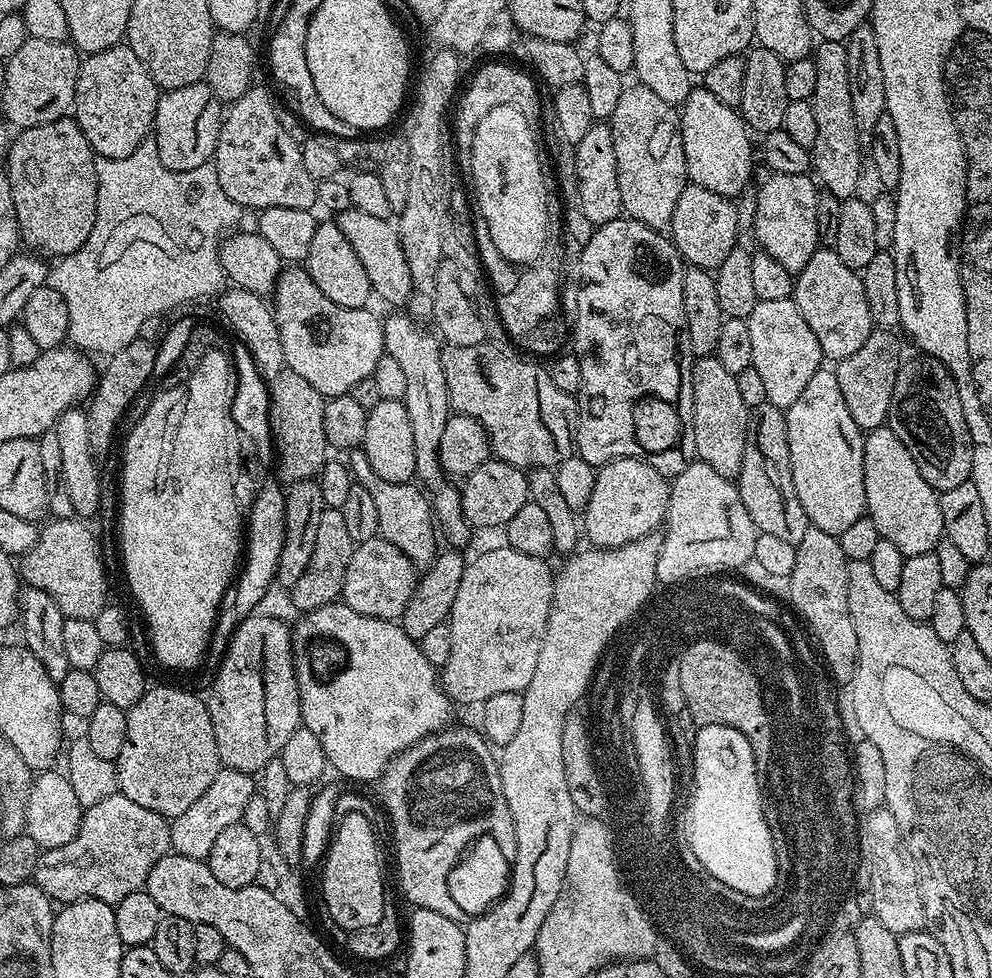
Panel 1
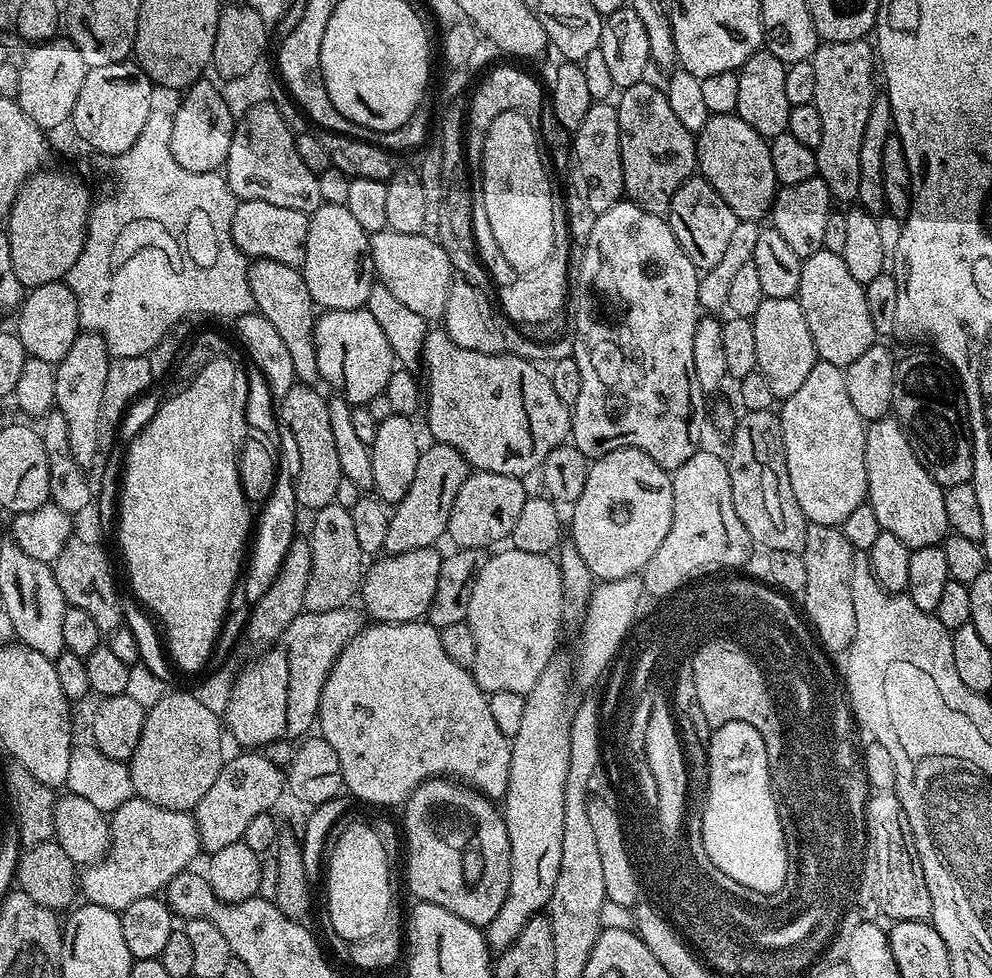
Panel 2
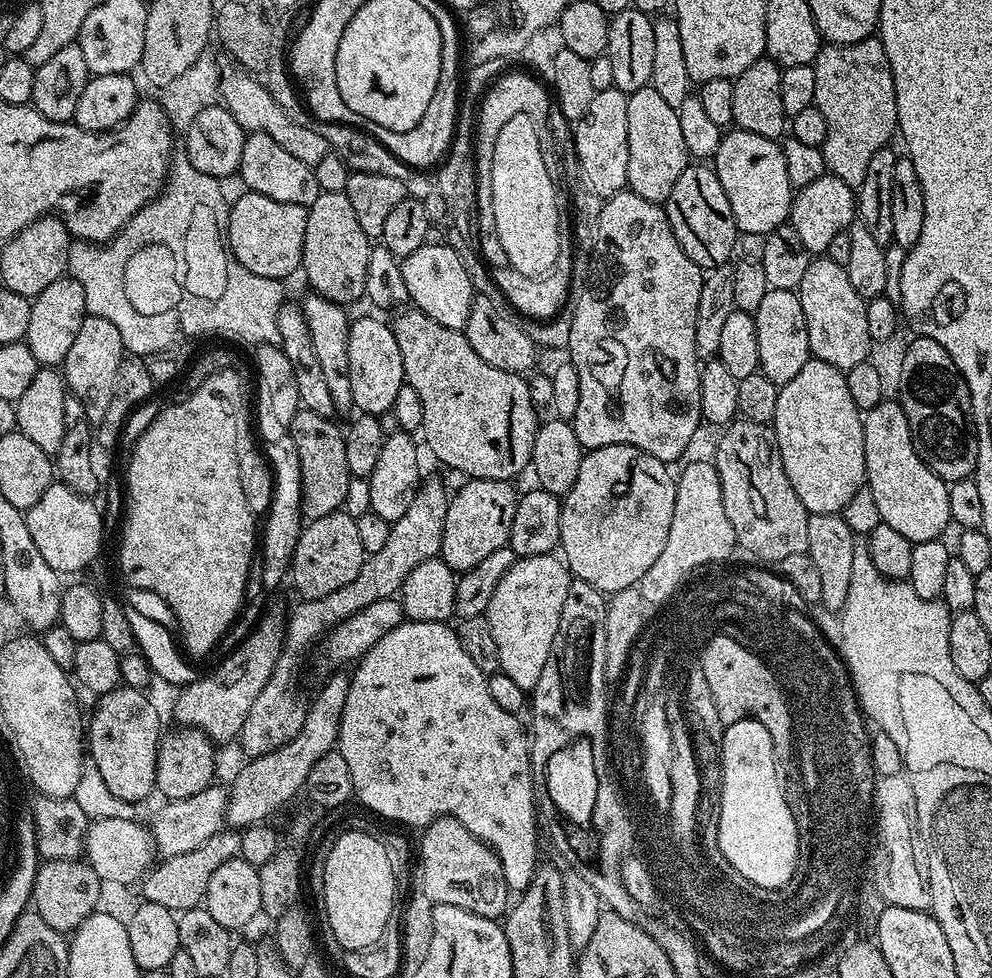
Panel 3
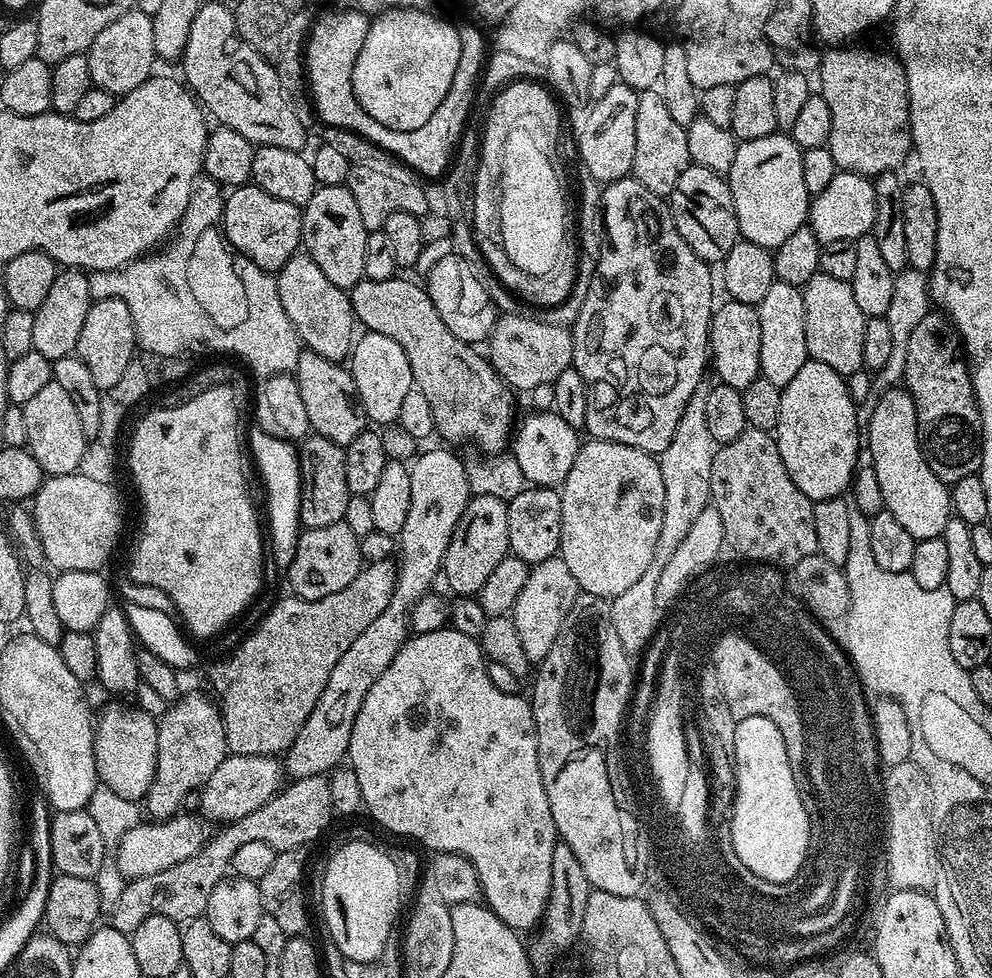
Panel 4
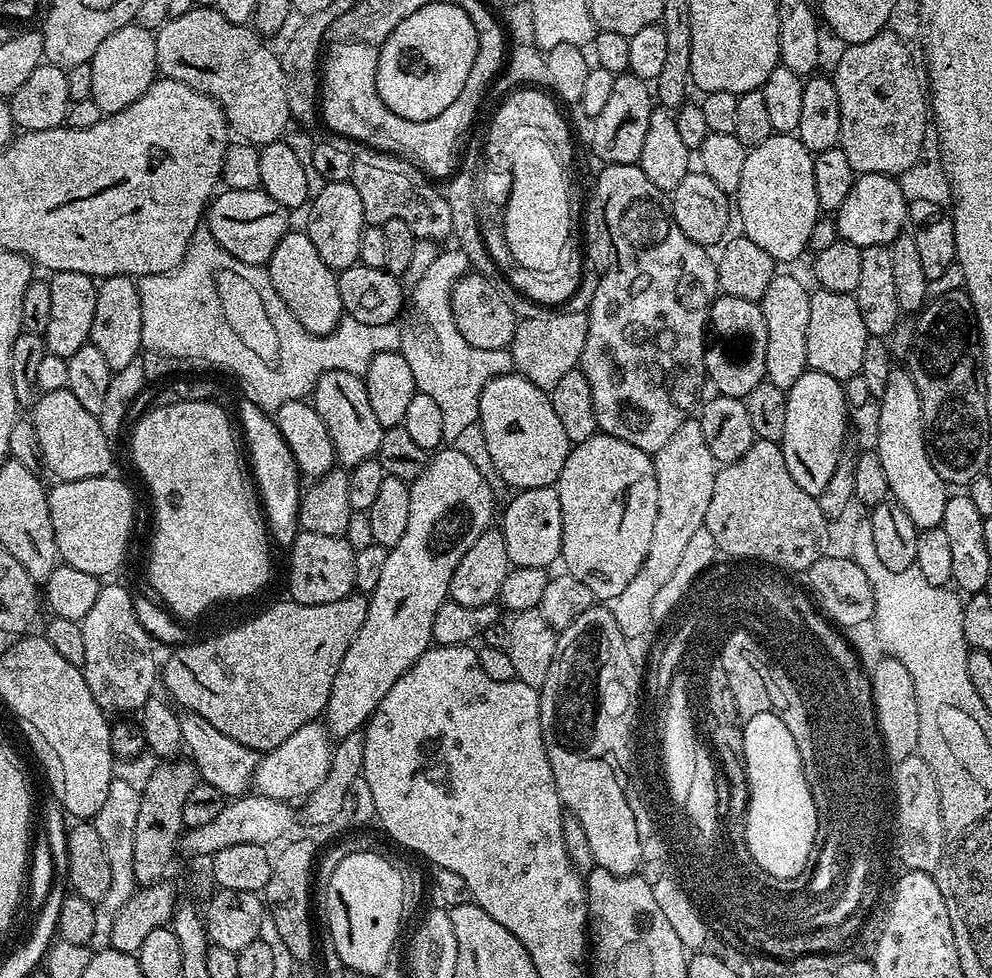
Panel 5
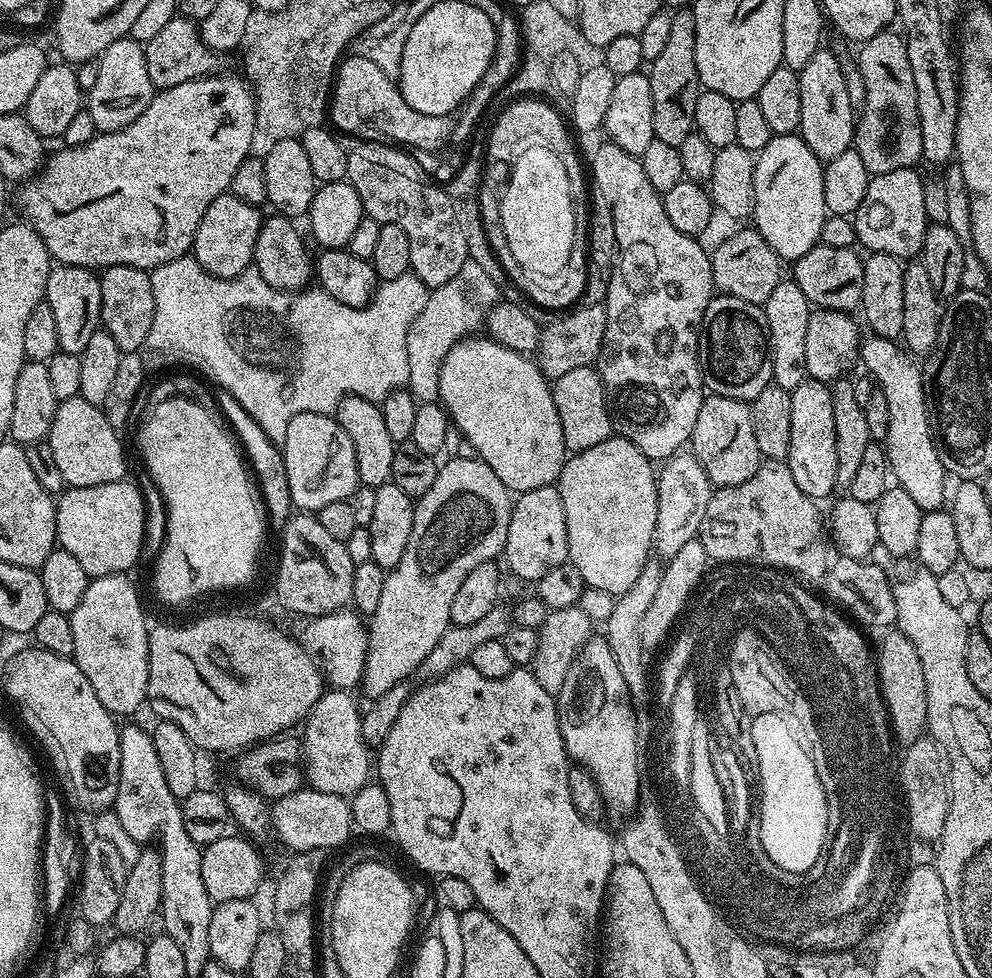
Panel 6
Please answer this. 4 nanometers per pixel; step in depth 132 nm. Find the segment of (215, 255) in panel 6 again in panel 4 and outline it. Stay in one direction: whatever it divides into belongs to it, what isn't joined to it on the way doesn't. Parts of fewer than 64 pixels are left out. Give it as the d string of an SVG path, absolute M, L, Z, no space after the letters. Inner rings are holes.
M254 183L240 185L231 189L224 201L224 236L239 255L250 258L265 272L279 272L291 256L301 251L302 222L301 209L290 202L282 202L282 198L274 198L274 194L266 194Z

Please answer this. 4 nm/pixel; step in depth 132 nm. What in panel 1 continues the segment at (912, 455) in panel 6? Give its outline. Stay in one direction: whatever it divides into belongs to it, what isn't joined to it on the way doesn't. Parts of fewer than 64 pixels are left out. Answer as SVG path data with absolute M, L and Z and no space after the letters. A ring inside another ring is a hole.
M887 426L871 429L864 437L864 485L866 486L866 515L878 526L878 534L886 542L894 542L898 550L902 550L905 558L914 554L935 552L944 536L944 523L940 498L936 489L922 478L918 470L918 462L910 458L910 450L898 442L898 434L894 434Z

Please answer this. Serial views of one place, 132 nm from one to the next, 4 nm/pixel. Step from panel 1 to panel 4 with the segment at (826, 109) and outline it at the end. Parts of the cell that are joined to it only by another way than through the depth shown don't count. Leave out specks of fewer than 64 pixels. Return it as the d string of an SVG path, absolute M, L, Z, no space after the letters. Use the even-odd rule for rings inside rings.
M832 46L820 57L818 95L826 98L826 106L830 106L830 138L826 147L834 154L839 171L875 178L883 172L896 172L899 164L913 151L906 70L895 51L852 47L856 46Z

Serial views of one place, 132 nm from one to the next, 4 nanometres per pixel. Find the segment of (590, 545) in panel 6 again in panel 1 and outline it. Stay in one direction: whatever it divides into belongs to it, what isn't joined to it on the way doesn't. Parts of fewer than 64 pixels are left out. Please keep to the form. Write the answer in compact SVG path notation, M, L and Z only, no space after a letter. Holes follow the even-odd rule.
M621 456L611 460L608 464L599 465L596 477L594 478L594 490L590 490L590 502L586 502L586 506L582 509L582 532L586 540L588 540L587 543L598 548L621 548L638 538L653 535L663 525L664 517L668 514L669 487L669 481L662 474L658 474L658 470L654 470L654 466L650 466L644 460L636 460L632 456Z

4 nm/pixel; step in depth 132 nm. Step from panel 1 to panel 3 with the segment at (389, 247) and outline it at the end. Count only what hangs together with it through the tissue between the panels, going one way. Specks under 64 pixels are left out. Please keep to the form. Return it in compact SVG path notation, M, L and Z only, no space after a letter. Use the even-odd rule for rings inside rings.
M443 242L418 246L414 254L400 260L400 269L411 307L434 318L434 322L439 322L442 326L462 330L470 318L474 291L459 251L455 247L452 249L449 244L451 243Z

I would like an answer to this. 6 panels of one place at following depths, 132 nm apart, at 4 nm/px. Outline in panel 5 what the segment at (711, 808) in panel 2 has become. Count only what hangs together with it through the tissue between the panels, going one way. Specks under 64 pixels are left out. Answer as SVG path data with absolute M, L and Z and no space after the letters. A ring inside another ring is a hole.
M759 712L750 716L747 723L746 743L748 813L744 816L744 824L742 823L742 844L747 855L752 856L754 862L758 862L762 870L766 870L766 874L788 881L802 874L802 870L807 868L808 861L812 859L814 849L817 847L815 844L818 844L820 832L818 814L812 791L806 782L802 758L798 754L798 745L794 743L794 734L790 734L790 726L786 726L786 722L782 722L782 718L778 718L778 714L773 712Z

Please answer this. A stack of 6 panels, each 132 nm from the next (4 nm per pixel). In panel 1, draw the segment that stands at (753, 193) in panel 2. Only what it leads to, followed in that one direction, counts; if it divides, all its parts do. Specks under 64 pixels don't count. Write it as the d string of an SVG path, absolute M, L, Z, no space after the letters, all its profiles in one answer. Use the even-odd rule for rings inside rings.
M702 86L693 87L679 113L689 181L706 186L706 190L714 190L714 194L736 198L749 187L752 152L754 156L753 137L744 123L744 117L737 109L726 106L726 102L718 102L718 98L714 98L714 94Z

